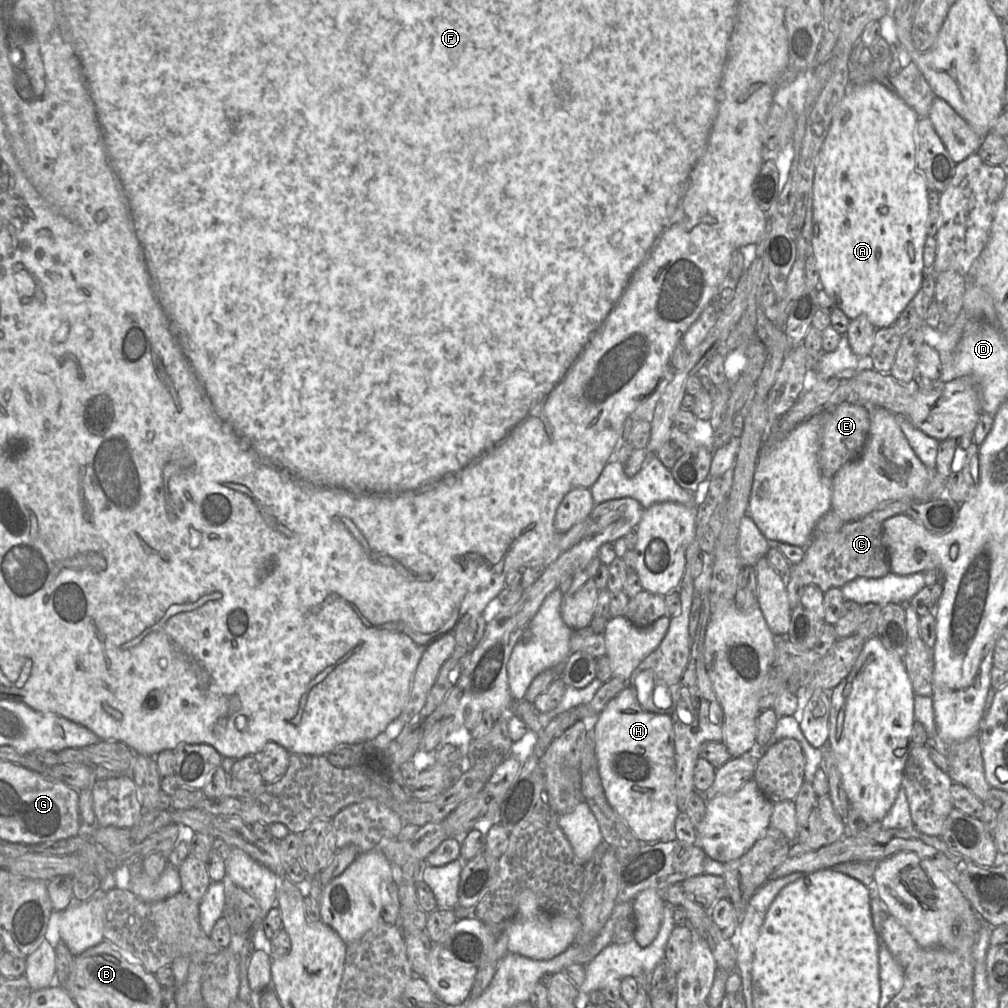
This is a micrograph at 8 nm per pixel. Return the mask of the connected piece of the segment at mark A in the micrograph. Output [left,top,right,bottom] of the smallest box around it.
[810,82,930,328]

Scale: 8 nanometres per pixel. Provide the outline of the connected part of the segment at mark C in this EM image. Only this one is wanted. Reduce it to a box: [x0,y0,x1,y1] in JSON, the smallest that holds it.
[788,515,890,592]

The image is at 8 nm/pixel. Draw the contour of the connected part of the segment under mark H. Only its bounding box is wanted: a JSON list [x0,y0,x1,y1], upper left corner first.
[593,687,679,842]

